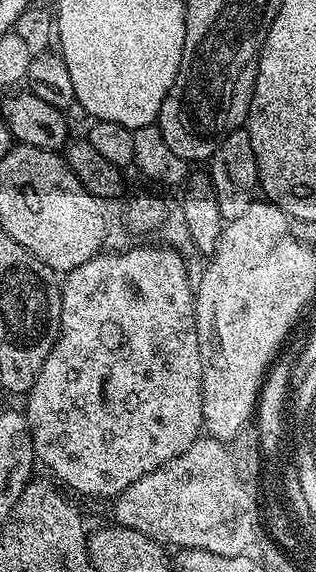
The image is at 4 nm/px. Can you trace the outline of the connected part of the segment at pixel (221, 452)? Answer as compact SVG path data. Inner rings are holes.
M200 437L184 454L128 485L114 496L112 506L113 522L119 527L136 529L136 533L144 533L144 537L152 537L170 549L191 547L217 556L238 556L242 541L256 535L256 531L246 533L244 523L262 518L255 482L236 473L229 448L209 437Z

